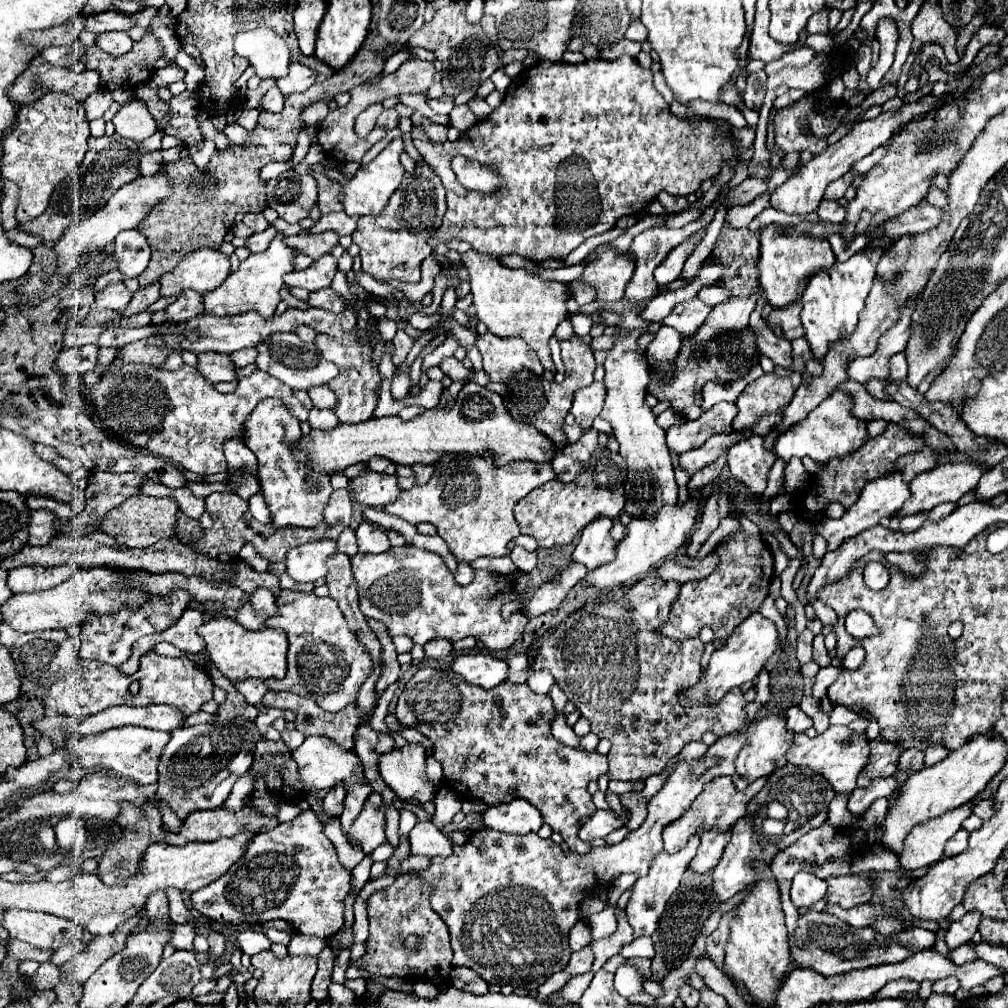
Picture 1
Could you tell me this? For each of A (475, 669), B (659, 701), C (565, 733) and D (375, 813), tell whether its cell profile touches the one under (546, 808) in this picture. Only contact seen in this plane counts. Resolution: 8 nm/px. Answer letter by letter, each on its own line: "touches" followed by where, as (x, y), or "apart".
A: touches (475, 684)
B: touches (608, 765)
C: touches (557, 740)
D: apart

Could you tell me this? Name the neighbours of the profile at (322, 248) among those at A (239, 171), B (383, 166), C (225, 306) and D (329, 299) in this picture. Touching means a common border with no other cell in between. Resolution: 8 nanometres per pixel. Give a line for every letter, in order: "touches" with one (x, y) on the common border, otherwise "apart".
A: apart
B: apart
C: touches (292, 245)
D: apart

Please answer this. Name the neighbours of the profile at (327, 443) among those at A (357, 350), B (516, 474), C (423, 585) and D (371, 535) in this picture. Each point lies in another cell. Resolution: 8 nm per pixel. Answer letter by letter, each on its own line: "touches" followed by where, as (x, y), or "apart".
A: touches (356, 422)
B: touches (516, 461)
C: apart
D: apart

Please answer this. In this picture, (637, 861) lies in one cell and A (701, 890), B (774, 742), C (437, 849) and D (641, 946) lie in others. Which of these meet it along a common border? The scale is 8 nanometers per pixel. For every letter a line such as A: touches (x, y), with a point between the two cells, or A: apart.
A: apart
B: touches (743, 747)
C: touches (444, 856)
D: apart

